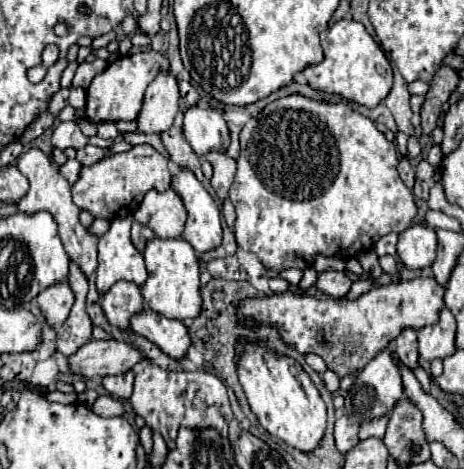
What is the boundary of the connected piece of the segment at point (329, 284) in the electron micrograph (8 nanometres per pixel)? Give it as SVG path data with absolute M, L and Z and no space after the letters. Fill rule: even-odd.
M323 271L319 273L315 287L331 297L343 297L351 289L351 279L343 271Z

